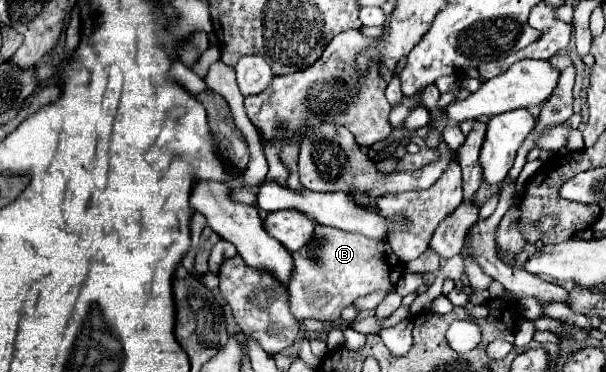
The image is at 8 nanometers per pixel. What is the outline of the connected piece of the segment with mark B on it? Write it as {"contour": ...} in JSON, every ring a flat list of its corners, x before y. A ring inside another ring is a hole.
{"contour":[[316,224,312,240,304,248,292,252,292,258,294,268,288,282,288,292,292,314,300,322,306,318,334,322,340,318,340,312,356,298,376,290,392,292,404,272,400,258,392,252,390,246,386,246,386,242,330,226,326,226,322,232,320,224]]}

